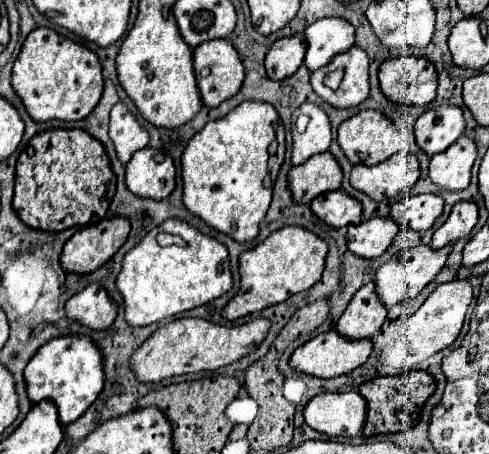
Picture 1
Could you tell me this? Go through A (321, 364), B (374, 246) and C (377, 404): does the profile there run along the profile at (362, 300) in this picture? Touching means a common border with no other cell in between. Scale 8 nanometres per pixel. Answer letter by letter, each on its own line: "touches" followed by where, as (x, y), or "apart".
A: touches (349, 338)
B: apart
C: apart

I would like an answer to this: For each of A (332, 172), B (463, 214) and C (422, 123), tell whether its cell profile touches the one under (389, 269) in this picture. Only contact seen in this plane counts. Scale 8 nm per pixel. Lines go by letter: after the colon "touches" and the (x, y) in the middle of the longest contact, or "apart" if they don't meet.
A: apart
B: touches (439, 248)
C: apart

